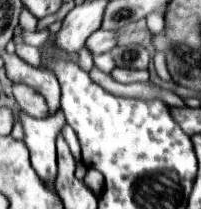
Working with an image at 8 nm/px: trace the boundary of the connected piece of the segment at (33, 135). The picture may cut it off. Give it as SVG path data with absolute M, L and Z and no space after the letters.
M57 111L53 117L35 119L25 113L19 115L19 121L25 129L25 145L31 151L31 165L49 189L55 189L57 177L57 153L55 153L55 137L65 125L63 111Z

